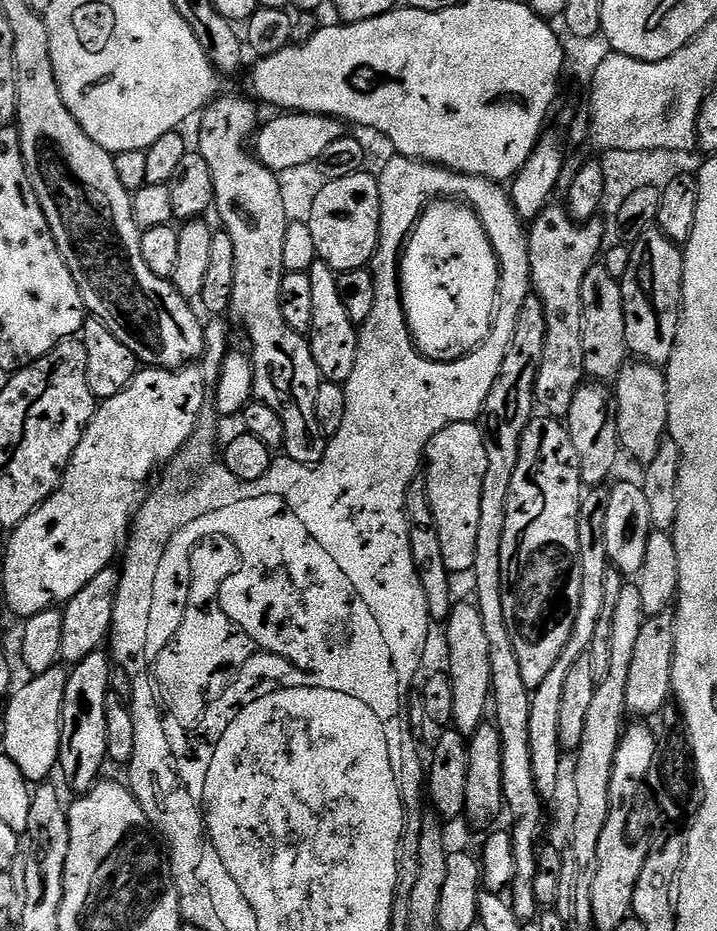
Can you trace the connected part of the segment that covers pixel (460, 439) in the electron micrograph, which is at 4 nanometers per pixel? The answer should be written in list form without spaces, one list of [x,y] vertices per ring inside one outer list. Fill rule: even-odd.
[[[479,423],[451,424],[446,430],[438,430],[428,443],[426,453],[426,481],[428,485],[428,505],[432,508],[432,522],[438,530],[442,542],[442,562],[446,562],[449,573],[471,573],[474,553],[478,542],[478,521],[482,514],[482,478],[486,478],[486,442],[484,429]]]

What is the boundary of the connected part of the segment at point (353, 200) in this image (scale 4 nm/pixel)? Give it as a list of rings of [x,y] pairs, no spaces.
[[[365,170],[358,174],[350,174],[350,178],[327,181],[314,200],[307,222],[310,226],[310,235],[314,237],[314,250],[321,262],[330,266],[337,274],[368,268],[376,254],[376,247],[380,241],[380,182],[373,173],[371,176],[370,172]]]

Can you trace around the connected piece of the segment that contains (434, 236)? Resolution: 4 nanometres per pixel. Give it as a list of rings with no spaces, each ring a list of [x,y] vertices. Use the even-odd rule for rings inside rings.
[[[456,195],[454,198],[448,198],[448,196],[438,196],[442,200],[448,200],[450,204],[436,204],[428,210],[426,218],[422,220],[420,224],[420,230],[416,232],[416,238],[410,246],[410,252],[408,252],[408,260],[404,264],[404,294],[406,294],[406,306],[408,306],[408,322],[406,328],[418,334],[418,347],[423,356],[428,360],[437,360],[440,367],[447,367],[449,364],[454,365],[459,363],[462,358],[471,359],[472,356],[478,351],[483,351],[483,347],[487,344],[488,340],[495,333],[497,320],[500,315],[500,304],[502,302],[503,295],[503,279],[502,279],[502,262],[498,262],[498,254],[496,248],[493,246],[492,237],[487,233],[488,226],[484,222],[484,217],[478,215],[478,210],[474,206],[470,207],[470,212],[462,210],[462,208],[456,208]]]

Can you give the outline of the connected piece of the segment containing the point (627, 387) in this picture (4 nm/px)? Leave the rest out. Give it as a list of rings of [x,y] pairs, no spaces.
[[[643,362],[625,363],[614,381],[614,403],[621,449],[627,455],[629,452],[640,466],[654,462],[658,446],[662,446],[668,430],[668,378],[665,369]]]

